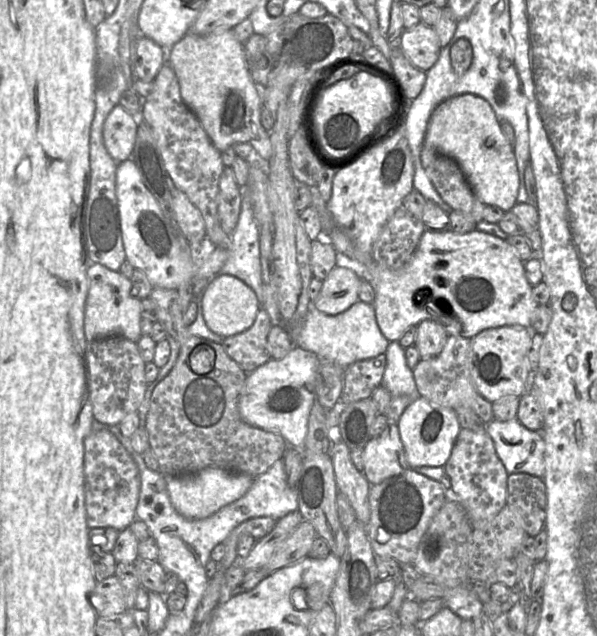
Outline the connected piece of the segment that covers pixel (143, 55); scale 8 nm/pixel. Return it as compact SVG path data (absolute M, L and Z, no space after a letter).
M141 36L136 44L134 78L153 81L167 61L167 50L152 39Z

